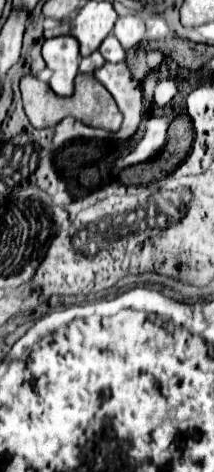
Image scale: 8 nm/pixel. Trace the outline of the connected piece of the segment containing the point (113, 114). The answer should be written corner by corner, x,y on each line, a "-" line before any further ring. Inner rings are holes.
78,73
76,89
74,89
74,95
70,95
70,97
60,97
60,95
52,93
48,83
42,83
32,75
24,75
20,79
20,91
22,91
22,99
24,99
26,117
30,119
30,123
36,129
56,127
64,117
74,117
74,119
90,125
90,127
102,127
106,131
120,129
122,113
114,101
114,97
104,89
104,85
100,85
100,81
94,79
94,75

